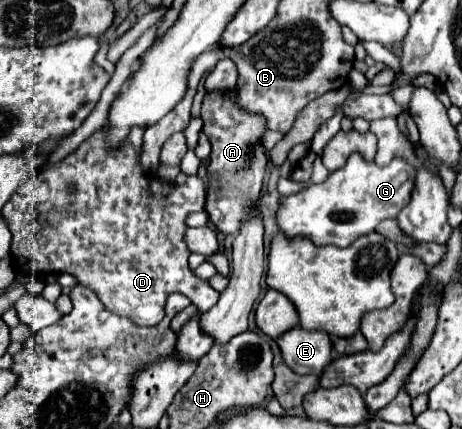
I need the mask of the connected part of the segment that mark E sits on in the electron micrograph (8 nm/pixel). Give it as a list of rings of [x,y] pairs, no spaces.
[[[294,327],[276,337],[282,361],[298,375],[320,375],[332,361],[332,341],[324,331],[304,331]]]

